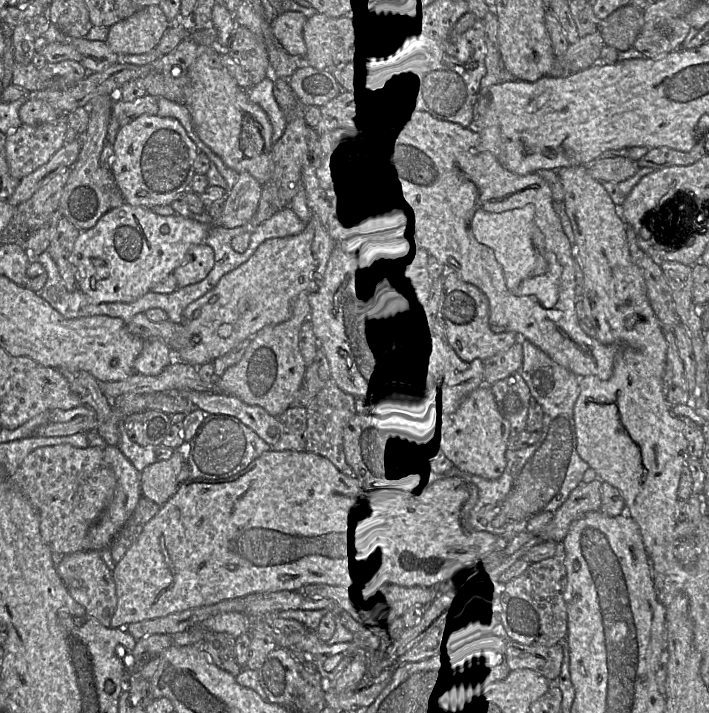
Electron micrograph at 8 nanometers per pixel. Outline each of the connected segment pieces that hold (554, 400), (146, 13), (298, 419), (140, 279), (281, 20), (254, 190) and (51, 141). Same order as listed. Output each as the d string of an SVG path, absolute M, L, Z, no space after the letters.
M529 341L518 342L522 347L522 366L518 373L544 413L540 437L535 444L524 449L507 449L505 470L496 480L476 475L452 480L470 482L478 488L478 501L469 513L468 525L474 531L491 533L509 541L525 531L528 523L538 515L555 514L582 482L589 468L576 451L574 405L580 393L578 377Z
M150 5L110 26L105 42L117 55L144 54L157 46L168 27L159 5Z
M290 406L279 416L282 425L282 434L279 441L272 445L276 451L306 450L305 432L307 429L307 408Z
M129 204L113 208L75 241L70 263L77 288L95 303L133 302L181 266L188 249L203 243L208 231L209 225L190 216L161 216Z
M290 10L277 15L270 21L272 33L277 42L292 56L305 57L307 45L305 24L308 16L298 10Z
M249 173L238 175L237 182L225 196L225 206L213 225L235 228L251 221L261 198L262 186Z
M61 114L52 123L35 126L21 124L6 134L6 161L12 177L21 180L31 174L65 144L67 118Z

